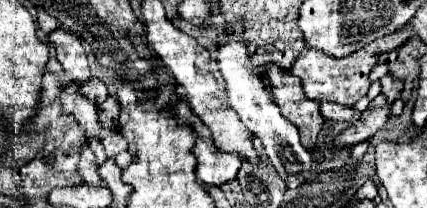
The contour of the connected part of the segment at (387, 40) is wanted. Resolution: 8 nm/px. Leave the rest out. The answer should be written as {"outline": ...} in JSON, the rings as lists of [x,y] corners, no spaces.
{"outline":[[[398,30],[390,36],[382,36],[370,44],[366,44],[364,48],[344,56],[344,58],[334,58],[328,56],[324,52],[320,52],[318,48],[306,48],[292,64],[292,74],[302,78],[304,84],[304,92],[310,100],[320,100],[320,102],[338,102],[342,106],[352,108],[354,102],[362,96],[366,96],[370,80],[368,80],[368,72],[374,68],[376,64],[376,54],[378,52],[386,52],[386,50],[394,50],[400,44],[404,44],[410,38],[408,30]]]}

